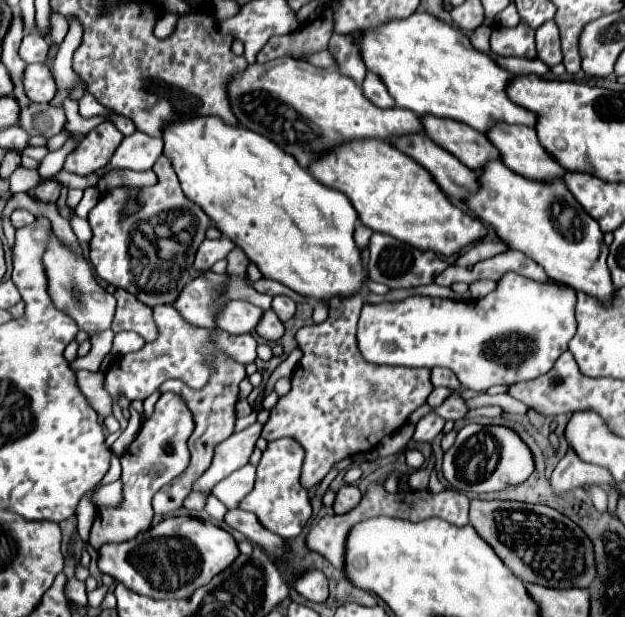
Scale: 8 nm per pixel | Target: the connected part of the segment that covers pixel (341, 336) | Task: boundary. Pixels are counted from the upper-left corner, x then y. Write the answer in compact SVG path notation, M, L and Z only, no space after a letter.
M336 296L330 300L330 316L322 324L298 330L298 346L304 356L292 374L290 392L270 410L270 418L262 430L264 440L290 436L300 442L306 452L300 476L304 488L318 484L346 456L374 450L384 436L404 426L408 416L426 404L426 398L432 408L438 408L450 396L450 388L432 390L430 370L380 366L364 360L360 350L356 350L361 309L362 296Z

